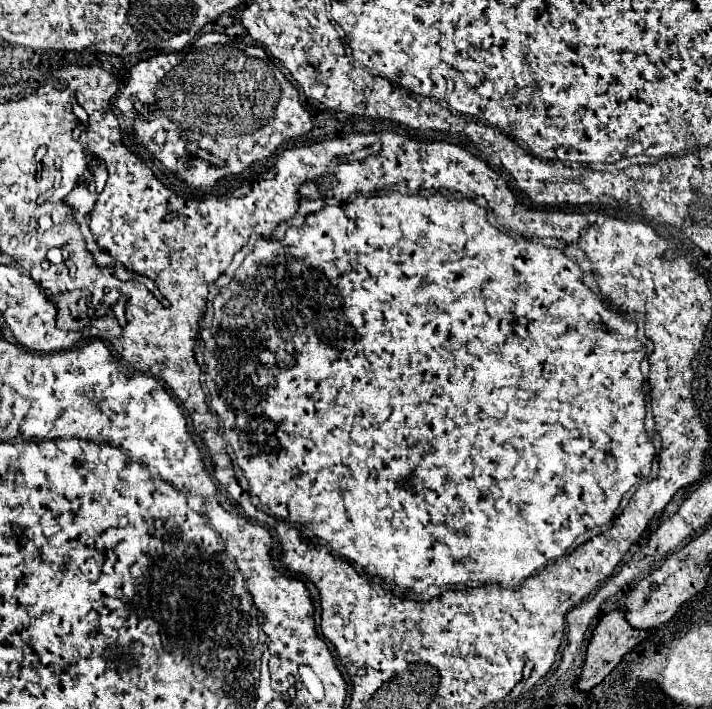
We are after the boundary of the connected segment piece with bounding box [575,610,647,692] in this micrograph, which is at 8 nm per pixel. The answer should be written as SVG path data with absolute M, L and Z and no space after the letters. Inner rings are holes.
M617 610L617 612L609 612L607 616L601 618L601 622L597 624L597 628L593 630L591 634L591 640L589 640L589 646L587 646L587 658L585 658L585 664L581 668L581 676L577 678L577 688L579 690L591 690L595 688L597 684L601 684L605 680L605 676L619 664L619 660L631 650L635 648L641 640L647 638L647 632L645 630L635 630L631 628L625 618L623 618L623 612Z

